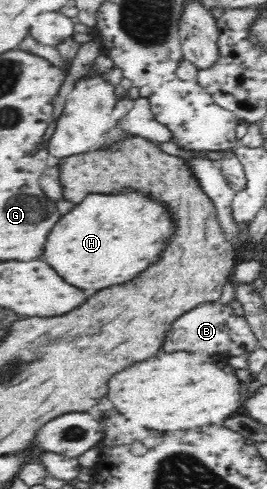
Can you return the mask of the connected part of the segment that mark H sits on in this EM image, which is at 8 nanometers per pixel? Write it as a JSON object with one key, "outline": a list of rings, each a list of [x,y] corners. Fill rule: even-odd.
{"outline":[[[126,187],[118,192],[91,192],[51,229],[43,257],[55,271],[59,271],[59,275],[63,275],[63,279],[67,279],[67,283],[81,289],[101,291],[111,285],[133,281],[139,273],[154,266],[177,236],[177,231],[171,206],[141,190]]]}

